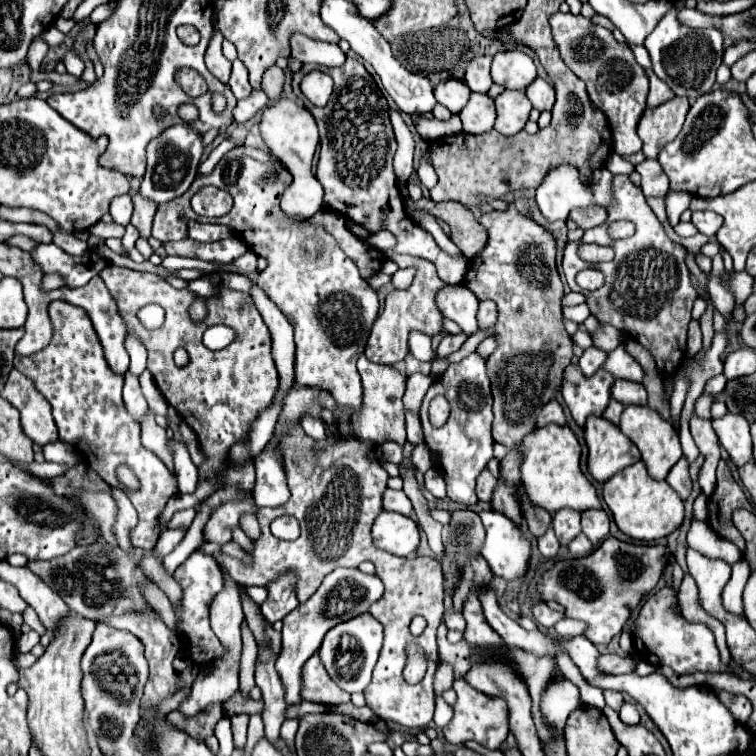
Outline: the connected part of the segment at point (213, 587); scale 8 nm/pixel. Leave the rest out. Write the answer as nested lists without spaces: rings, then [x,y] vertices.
[[[194,550],[194,554],[190,554],[190,558],[186,558],[186,562],[182,562],[176,568],[174,578],[184,590],[184,600],[182,600],[182,610],[180,610],[180,630],[184,634],[184,640],[188,640],[186,654],[190,654],[190,658],[198,664],[210,664],[210,662],[222,658],[224,648],[222,648],[220,640],[216,638],[216,634],[212,632],[210,620],[208,620],[208,604],[222,590],[222,580],[220,580],[222,572],[220,572],[216,560],[210,554],[206,554],[204,550]]]

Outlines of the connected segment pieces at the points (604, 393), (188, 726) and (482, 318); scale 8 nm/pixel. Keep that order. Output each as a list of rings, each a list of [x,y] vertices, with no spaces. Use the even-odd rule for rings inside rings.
[[[570,364],[564,370],[562,398],[578,426],[584,426],[588,416],[602,416],[610,400],[612,384],[614,376],[606,370],[598,370],[590,378],[582,374],[578,364]]]
[[[210,706],[210,710],[206,710],[206,714],[198,714],[198,718],[182,718],[182,714],[178,714],[178,710],[172,710],[168,714],[168,720],[172,722],[172,726],[178,726],[180,730],[190,732],[192,736],[212,736],[214,734],[214,726],[216,722],[224,716],[222,706]]]
[[[492,300],[480,301],[478,308],[478,325],[480,330],[487,330],[497,322],[498,310]]]

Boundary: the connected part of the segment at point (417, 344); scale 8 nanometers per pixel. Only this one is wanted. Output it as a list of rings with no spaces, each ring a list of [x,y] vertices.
[[[412,331],[409,336],[410,353],[418,360],[430,362],[436,354],[431,345],[431,337],[418,331]]]

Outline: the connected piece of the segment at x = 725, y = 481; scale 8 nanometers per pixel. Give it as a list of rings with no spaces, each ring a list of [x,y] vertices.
[[[720,460],[720,464],[718,464],[716,478],[718,478],[716,488],[714,488],[712,496],[708,498],[708,526],[724,540],[734,542],[740,548],[740,552],[744,552],[746,544],[744,544],[742,534],[732,524],[732,512],[736,508],[754,510],[754,506],[748,502],[746,494],[732,478],[732,472],[724,460]]]

